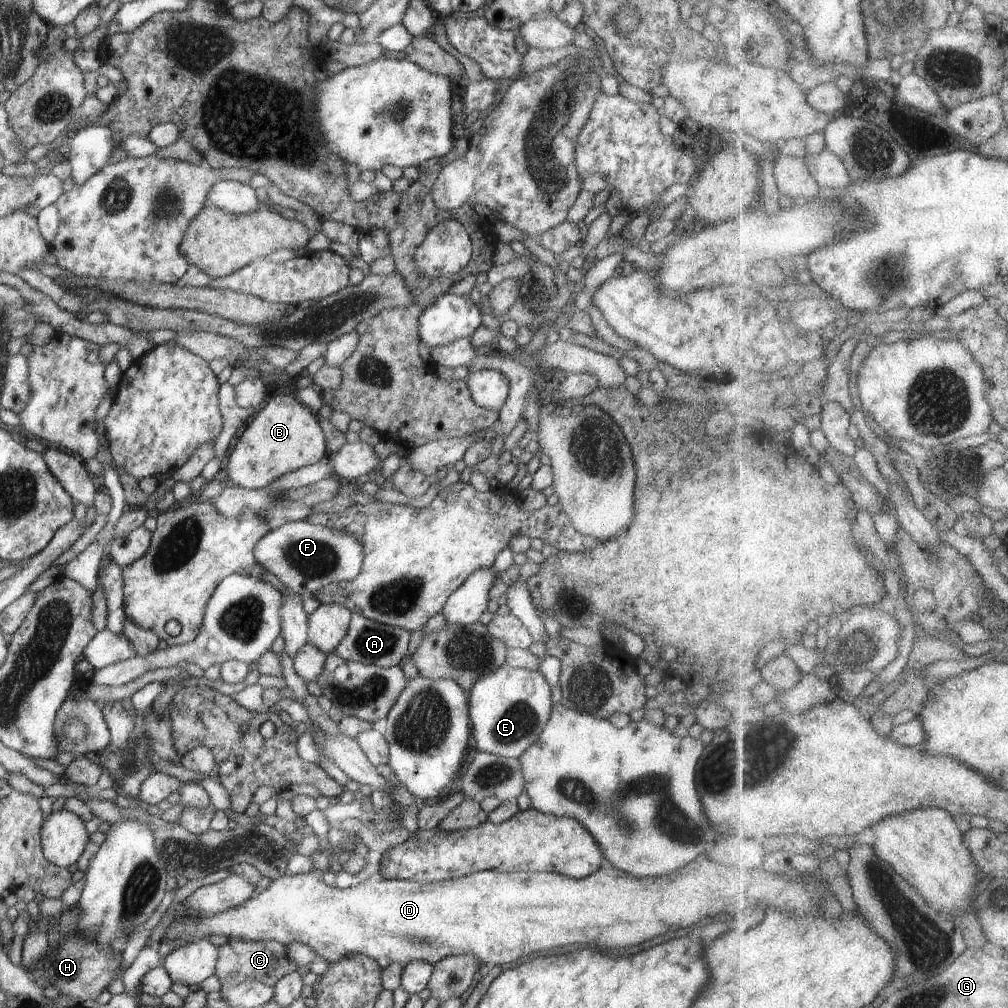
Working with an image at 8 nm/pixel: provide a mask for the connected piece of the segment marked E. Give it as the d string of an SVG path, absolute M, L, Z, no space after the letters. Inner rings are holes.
M500 666L478 678L468 690L468 718L477 751L510 760L518 759L538 738L550 718L553 703L551 686L538 670Z

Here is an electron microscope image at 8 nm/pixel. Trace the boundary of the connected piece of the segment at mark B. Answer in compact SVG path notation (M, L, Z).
M295 393L268 397L238 437L238 442L228 451L226 472L231 484L247 489L263 489L282 474L300 470L328 457L326 439L314 410Z

